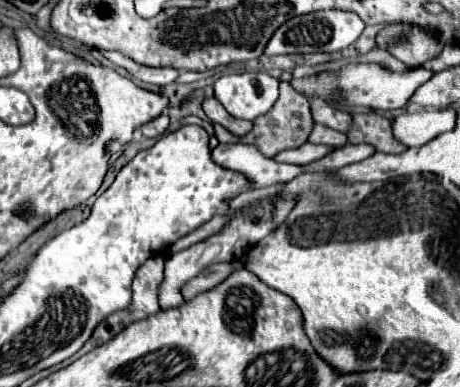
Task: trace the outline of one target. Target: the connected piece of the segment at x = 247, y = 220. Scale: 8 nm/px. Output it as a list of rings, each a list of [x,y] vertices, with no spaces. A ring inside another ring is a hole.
[[[285,190],[273,194],[273,196],[267,196],[263,200],[257,200],[241,210],[237,210],[233,216],[229,216],[229,222],[213,236],[173,254],[167,262],[165,262],[165,280],[161,284],[161,290],[159,290],[159,304],[163,310],[167,308],[177,308],[179,304],[183,304],[183,298],[179,294],[179,288],[191,280],[193,276],[197,276],[205,266],[209,264],[215,264],[215,262],[229,262],[229,260],[235,260],[239,256],[243,256],[253,244],[257,244],[261,238],[265,238],[273,228],[275,228],[275,208],[277,208],[277,202],[281,202],[285,198]]]

